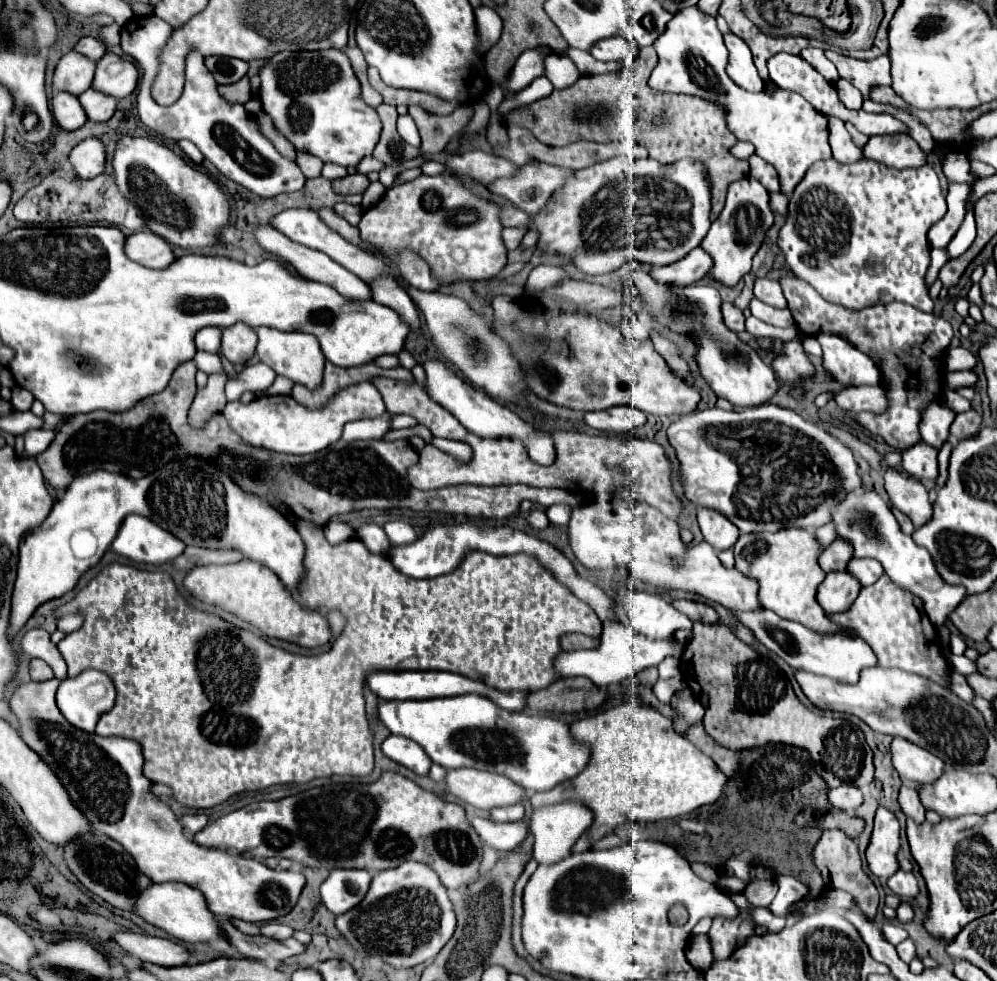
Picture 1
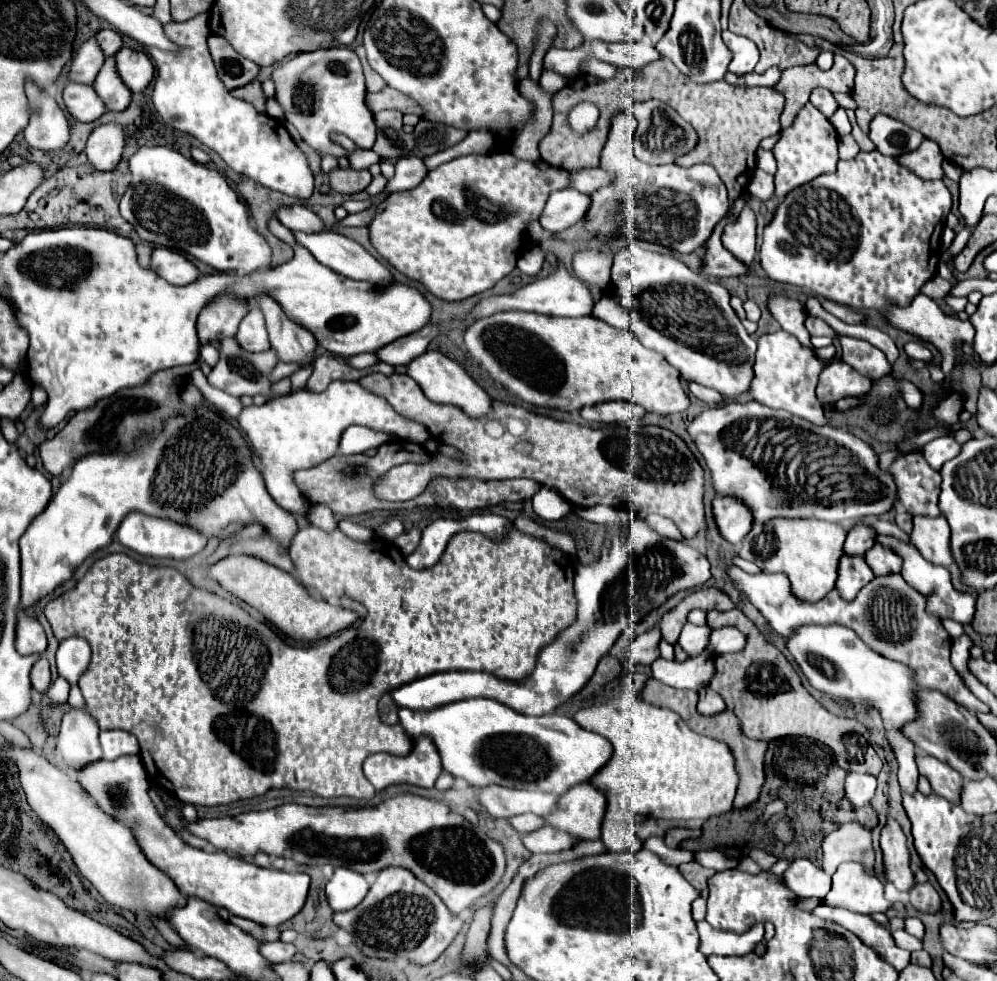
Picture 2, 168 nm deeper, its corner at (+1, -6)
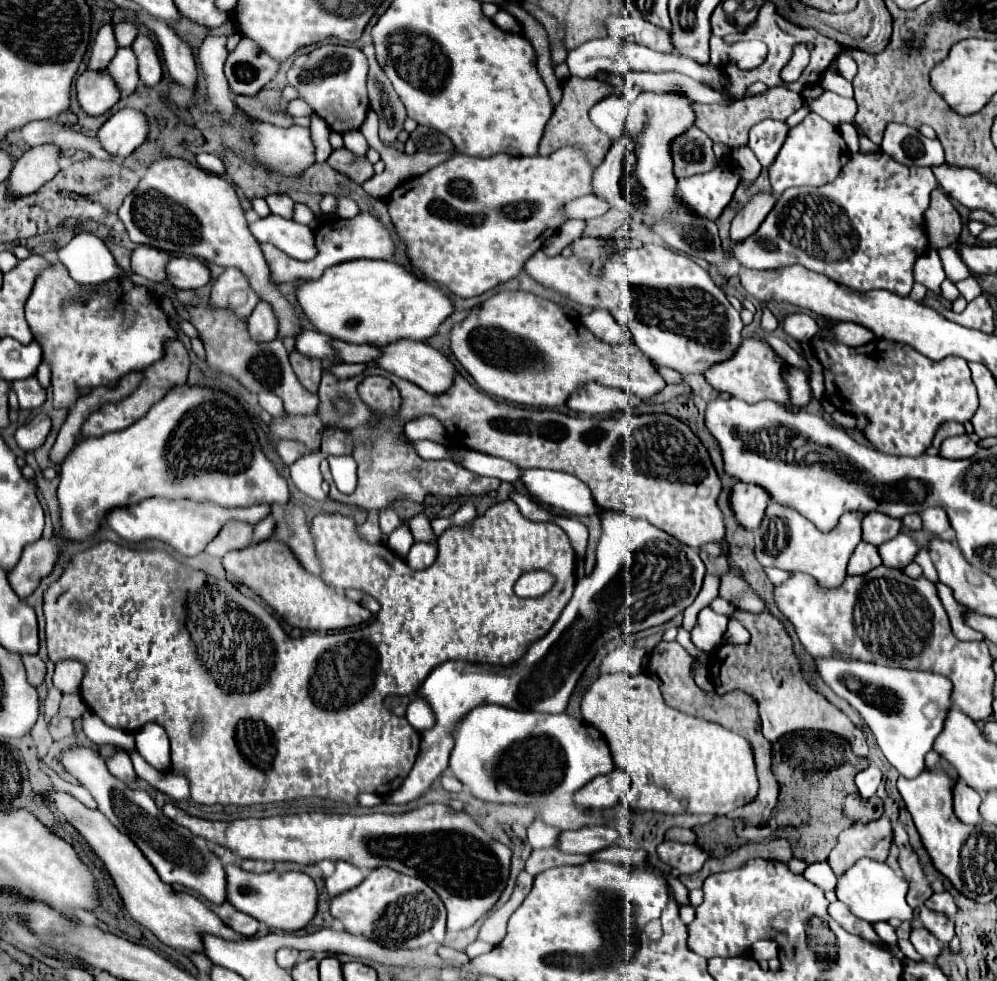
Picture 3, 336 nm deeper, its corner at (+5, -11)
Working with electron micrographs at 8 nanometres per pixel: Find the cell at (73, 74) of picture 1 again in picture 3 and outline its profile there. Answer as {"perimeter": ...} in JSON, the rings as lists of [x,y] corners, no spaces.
{"perimeter":[[[105,24],[95,36],[95,42],[91,44],[91,54],[87,62],[87,70],[105,70],[109,60],[115,56],[117,44],[113,36],[113,26]]]}

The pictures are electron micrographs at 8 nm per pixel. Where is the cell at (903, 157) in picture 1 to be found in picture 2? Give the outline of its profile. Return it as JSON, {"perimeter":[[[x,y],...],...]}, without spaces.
{"perimeter":[[[923,139],[921,147],[917,151],[911,151],[909,155],[901,155],[899,163],[905,163],[913,173],[921,175],[923,179],[943,179],[943,155],[939,145],[933,139]]]}

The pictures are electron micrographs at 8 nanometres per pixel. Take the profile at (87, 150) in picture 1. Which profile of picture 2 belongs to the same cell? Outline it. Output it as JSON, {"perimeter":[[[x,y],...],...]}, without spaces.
{"perimeter":[[[105,123],[91,133],[85,153],[95,169],[109,171],[115,169],[117,163],[121,161],[123,149],[125,149],[125,127],[119,123]]]}

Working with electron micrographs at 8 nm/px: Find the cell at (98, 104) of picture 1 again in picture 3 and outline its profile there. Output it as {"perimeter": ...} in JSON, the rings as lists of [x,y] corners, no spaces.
{"perimeter":[[[119,48],[113,60],[107,66],[109,76],[113,76],[113,82],[121,88],[121,96],[129,96],[135,92],[139,84],[137,76],[137,58],[131,52],[131,48]]]}

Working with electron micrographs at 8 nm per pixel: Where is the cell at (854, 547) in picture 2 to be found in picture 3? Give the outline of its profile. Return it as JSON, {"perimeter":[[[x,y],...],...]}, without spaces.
{"perimeter":[[[869,512],[861,522],[861,538],[867,544],[881,546],[883,542],[895,538],[901,530],[901,520],[889,518],[881,512]]]}

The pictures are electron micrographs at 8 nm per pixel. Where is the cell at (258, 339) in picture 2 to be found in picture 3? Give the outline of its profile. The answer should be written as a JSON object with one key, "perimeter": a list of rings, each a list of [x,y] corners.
{"perimeter":[[[257,304],[257,308],[253,310],[253,314],[247,318],[247,328],[249,328],[249,336],[253,336],[253,340],[261,340],[261,342],[269,342],[277,338],[277,320],[273,318],[273,310],[269,304]]]}

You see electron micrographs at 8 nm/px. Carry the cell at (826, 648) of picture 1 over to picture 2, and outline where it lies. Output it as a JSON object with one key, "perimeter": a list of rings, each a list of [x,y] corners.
{"perimeter":[[[805,625],[787,639],[787,647],[815,689],[839,699],[849,699],[881,719],[885,737],[899,763],[899,785],[903,791],[915,791],[919,777],[915,763],[917,749],[915,743],[903,735],[903,727],[919,717],[917,691],[921,687],[915,681],[915,671],[875,653],[869,645],[861,643],[853,631],[841,625]]]}

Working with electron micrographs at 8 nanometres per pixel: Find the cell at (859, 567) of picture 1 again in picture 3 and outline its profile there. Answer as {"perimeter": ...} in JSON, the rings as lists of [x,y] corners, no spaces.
{"perimeter":[[[897,534],[893,540],[879,546],[883,566],[887,568],[905,568],[917,554],[917,544],[907,534]]]}

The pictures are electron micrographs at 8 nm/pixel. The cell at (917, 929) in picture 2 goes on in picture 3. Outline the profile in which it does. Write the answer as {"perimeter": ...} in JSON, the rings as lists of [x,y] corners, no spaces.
{"perimeter":[[[913,928],[909,940],[915,946],[915,950],[921,952],[921,956],[935,958],[941,952],[941,948],[937,944],[937,938],[929,930],[925,930],[925,928]]]}

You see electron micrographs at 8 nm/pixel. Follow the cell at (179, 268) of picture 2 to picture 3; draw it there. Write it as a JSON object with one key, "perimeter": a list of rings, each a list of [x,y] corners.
{"perimeter":[[[177,256],[171,258],[167,264],[167,280],[177,288],[177,290],[193,290],[205,286],[211,276],[209,268],[193,256]]]}

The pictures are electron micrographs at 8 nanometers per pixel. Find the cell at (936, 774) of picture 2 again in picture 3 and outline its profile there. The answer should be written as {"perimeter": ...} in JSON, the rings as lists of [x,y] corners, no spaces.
{"perimeter":[[[957,780],[957,784],[953,784],[953,812],[961,822],[979,824],[979,804],[981,794],[977,790],[969,788],[963,780]]]}

